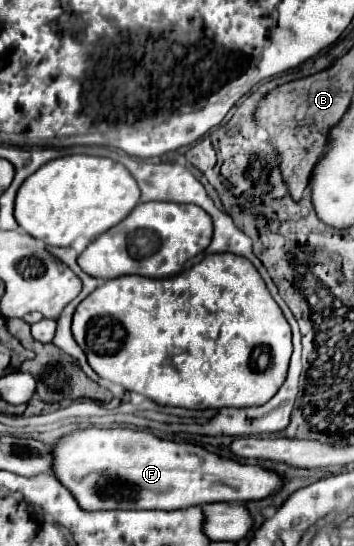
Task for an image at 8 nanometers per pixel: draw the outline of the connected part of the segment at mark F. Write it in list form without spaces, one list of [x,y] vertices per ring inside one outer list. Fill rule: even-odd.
[[[119,428],[77,430],[61,438],[61,442],[53,446],[53,454],[53,470],[57,480],[85,510],[179,510],[189,506],[203,506],[209,502],[251,502],[269,496],[281,486],[281,478],[275,472],[263,470],[259,466],[247,466],[219,458],[193,444],[175,444],[159,440],[153,434]]]

